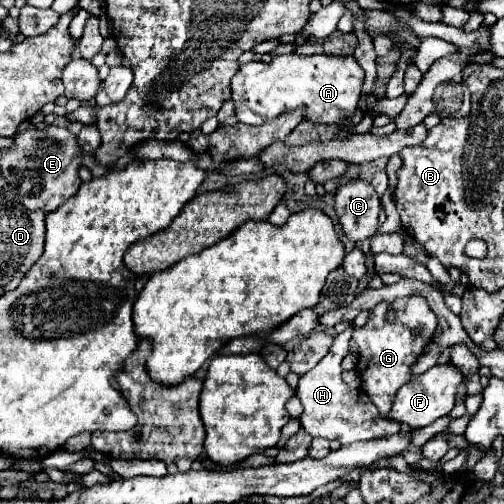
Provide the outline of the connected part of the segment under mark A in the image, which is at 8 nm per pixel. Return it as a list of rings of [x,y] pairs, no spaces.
[[[286,54],[286,56],[274,56],[270,64],[264,62],[248,62],[242,64],[236,76],[232,78],[232,100],[236,106],[236,118],[244,124],[258,126],[264,124],[266,120],[272,120],[274,116],[294,110],[296,106],[306,106],[306,118],[312,122],[326,122],[334,124],[340,122],[342,118],[354,114],[360,92],[362,92],[362,82],[364,82],[364,70],[358,66],[354,56],[306,56],[300,58],[296,54]]]

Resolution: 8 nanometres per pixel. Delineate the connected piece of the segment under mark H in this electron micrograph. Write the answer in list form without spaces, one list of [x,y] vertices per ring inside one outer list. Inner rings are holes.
[[[354,324],[348,326],[344,332],[340,332],[338,336],[334,336],[334,344],[332,344],[330,352],[318,362],[316,368],[312,368],[304,376],[300,376],[300,384],[296,388],[296,396],[304,408],[304,412],[300,416],[302,428],[310,436],[340,440],[340,444],[352,444],[352,442],[360,442],[360,440],[392,436],[392,434],[400,432],[400,424],[396,424],[394,420],[388,420],[388,418],[380,418],[372,400],[370,398],[366,400],[366,396],[360,394],[360,390],[348,388],[340,378],[340,374],[342,374],[340,362],[348,354],[348,344],[350,344],[352,332],[354,332]]]

